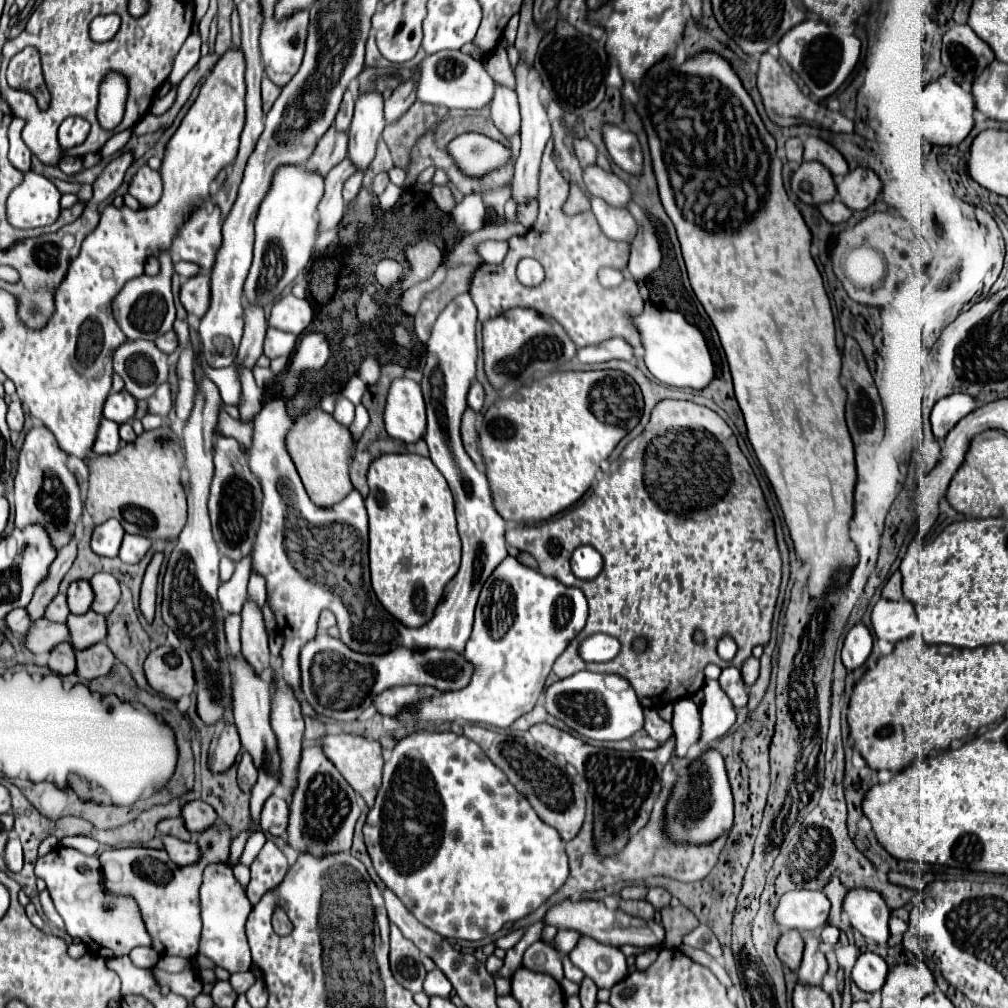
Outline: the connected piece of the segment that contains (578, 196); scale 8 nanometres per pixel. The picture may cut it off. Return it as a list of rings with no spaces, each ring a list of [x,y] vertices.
[[[571,184],[571,196],[567,198],[563,211],[569,214],[578,214],[581,210],[589,210],[589,198],[585,196],[583,188],[577,184]]]

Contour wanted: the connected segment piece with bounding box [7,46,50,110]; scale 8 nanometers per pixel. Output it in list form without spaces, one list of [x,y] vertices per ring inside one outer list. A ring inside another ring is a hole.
[[[33,46],[21,50],[19,54],[15,54],[11,58],[9,70],[7,70],[7,80],[9,80],[9,86],[13,86],[13,88],[31,90],[35,94],[41,110],[46,110],[49,107],[50,93],[45,86],[45,80],[43,80],[41,58]],[[29,58],[31,58],[31,64],[25,62]]]

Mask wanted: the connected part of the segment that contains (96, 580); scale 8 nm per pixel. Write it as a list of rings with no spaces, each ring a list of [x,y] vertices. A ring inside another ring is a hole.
[[[101,572],[101,574],[93,574],[93,578],[89,578],[89,584],[93,586],[93,594],[95,594],[91,610],[107,616],[121,598],[119,582],[115,580],[113,574]]]

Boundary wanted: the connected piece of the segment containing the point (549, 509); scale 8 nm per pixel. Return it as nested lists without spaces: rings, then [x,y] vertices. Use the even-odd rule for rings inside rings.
[[[593,370],[593,372],[551,372],[541,380],[535,380],[531,386],[525,388],[525,398],[521,396],[511,396],[511,398],[499,398],[485,414],[485,422],[479,430],[479,446],[481,446],[481,456],[485,458],[485,466],[487,466],[487,480],[491,486],[491,494],[493,494],[493,504],[495,510],[505,518],[505,520],[515,520],[515,522],[541,522],[547,520],[559,512],[563,512],[565,508],[573,506],[593,484],[595,474],[599,470],[601,460],[607,460],[607,456],[613,452],[613,448],[619,444],[619,440],[631,432],[643,414],[643,396],[641,390],[637,386],[637,382],[627,376],[625,372],[619,370]]]

